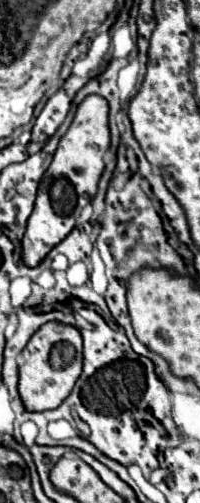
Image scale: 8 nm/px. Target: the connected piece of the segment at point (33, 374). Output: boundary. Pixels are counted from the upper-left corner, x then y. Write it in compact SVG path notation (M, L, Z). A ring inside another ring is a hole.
M45 323L23 349L23 367L19 369L19 395L27 411L57 409L71 393L75 381L81 375L81 335L75 327L63 323Z

